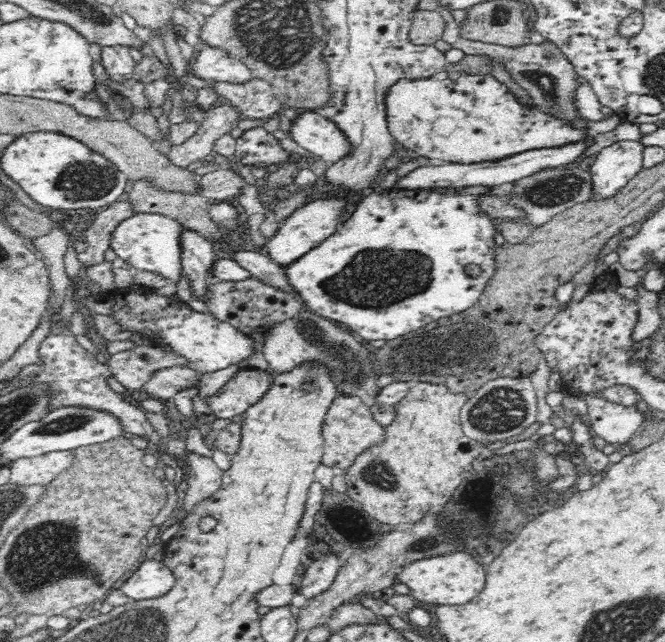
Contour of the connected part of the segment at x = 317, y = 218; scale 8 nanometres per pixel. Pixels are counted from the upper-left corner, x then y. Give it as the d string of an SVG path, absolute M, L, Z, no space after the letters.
M338 197L316 199L305 203L289 218L286 218L284 223L280 224L279 229L266 242L263 251L275 263L283 267L289 267L294 261L309 253L310 250L320 246L320 243L324 242L325 238L334 234L336 228L343 222L344 212L342 201L338 201Z

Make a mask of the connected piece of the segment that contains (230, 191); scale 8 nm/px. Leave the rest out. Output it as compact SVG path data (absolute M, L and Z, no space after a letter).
M223 166L221 169L201 176L201 192L209 201L221 201L230 196L237 196L248 185L244 178L233 169Z

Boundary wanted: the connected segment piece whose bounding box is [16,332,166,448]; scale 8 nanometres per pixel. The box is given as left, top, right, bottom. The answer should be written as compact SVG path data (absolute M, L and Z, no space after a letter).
M64 332L57 335L48 335L39 349L40 362L38 364L24 365L16 375L20 385L26 384L49 384L51 392L50 410L64 406L89 406L98 410L105 410L116 416L122 423L125 432L130 436L144 437L154 447L163 448L166 439L160 438L154 426L148 422L145 410L131 399L122 398L108 386L108 378L113 376L107 365L100 364L94 355L80 347L78 340L72 332Z

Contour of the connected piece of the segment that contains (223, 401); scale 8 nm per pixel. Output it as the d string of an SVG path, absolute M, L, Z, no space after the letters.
M239 370L216 393L204 399L217 418L229 419L256 404L268 392L272 381L270 371Z

